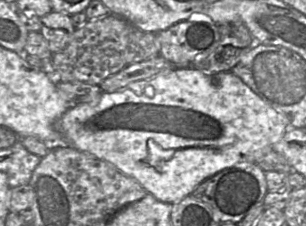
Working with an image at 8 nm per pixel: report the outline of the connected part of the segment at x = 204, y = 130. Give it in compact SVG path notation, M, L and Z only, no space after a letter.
M175 68L170 71L163 71L150 79L133 82L119 91L113 93L103 92L97 100L91 103L70 106L58 121L58 130L65 144L69 147L110 163L124 175L139 182L147 193L152 194L157 200L169 204L176 204L183 198L191 196L196 187L204 180L224 169L234 167L241 163L255 164L257 152L277 143L289 128L290 120L285 114L276 111L266 104L239 77L231 74L230 71L217 74L205 74L195 68Z

